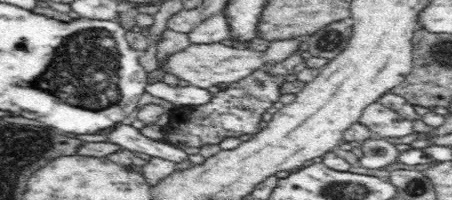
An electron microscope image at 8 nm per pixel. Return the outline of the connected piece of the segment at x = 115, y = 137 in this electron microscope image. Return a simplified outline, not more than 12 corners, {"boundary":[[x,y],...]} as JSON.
{"boundary":[[127,122],[101,138],[124,150],[172,161],[189,159],[178,147],[152,141]]}

